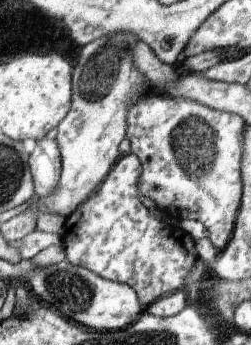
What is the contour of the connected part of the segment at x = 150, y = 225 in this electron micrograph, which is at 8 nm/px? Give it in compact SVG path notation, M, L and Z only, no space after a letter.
M131 153L122 155L98 190L66 218L64 236L60 238L60 242L64 244L66 251L65 260L71 265L84 267L103 279L130 285L136 291L143 311L146 310L157 317L172 317L191 303L186 277L199 259L198 253L195 241L190 235L186 235L177 224L158 221L150 214L150 210L144 207L138 196L141 174L140 159Z

